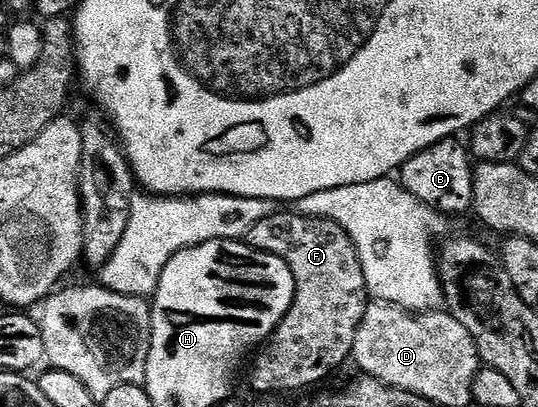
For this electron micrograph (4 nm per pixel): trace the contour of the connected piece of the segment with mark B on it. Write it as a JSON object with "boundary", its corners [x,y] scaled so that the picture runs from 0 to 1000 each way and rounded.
{"boundary":[[[827,337],[822,346],[803,351],[803,361],[788,361],[788,371],[760,386],[743,418],[745,455],[760,474],[773,479],[781,499],[823,528],[872,526],[881,509],[877,450],[883,398],[875,388],[872,364],[855,349],[851,337]]]}

